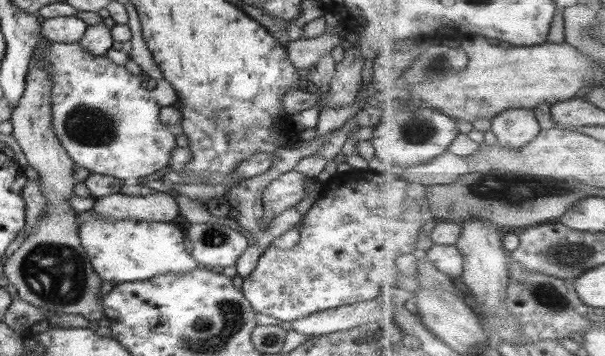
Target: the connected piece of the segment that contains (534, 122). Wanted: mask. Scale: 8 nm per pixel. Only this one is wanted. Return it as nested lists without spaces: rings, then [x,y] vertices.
[[[513,108],[492,120],[492,130],[498,143],[510,150],[528,146],[544,130],[536,109]]]

